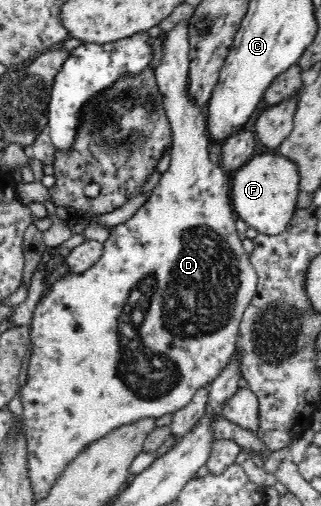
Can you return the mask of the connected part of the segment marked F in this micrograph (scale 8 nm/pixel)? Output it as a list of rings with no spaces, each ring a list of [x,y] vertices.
[[[256,154],[240,169],[232,174],[230,200],[232,209],[238,219],[243,219],[249,227],[258,230],[260,234],[278,236],[288,229],[290,220],[295,214],[298,201],[300,174],[296,162],[282,154]]]

